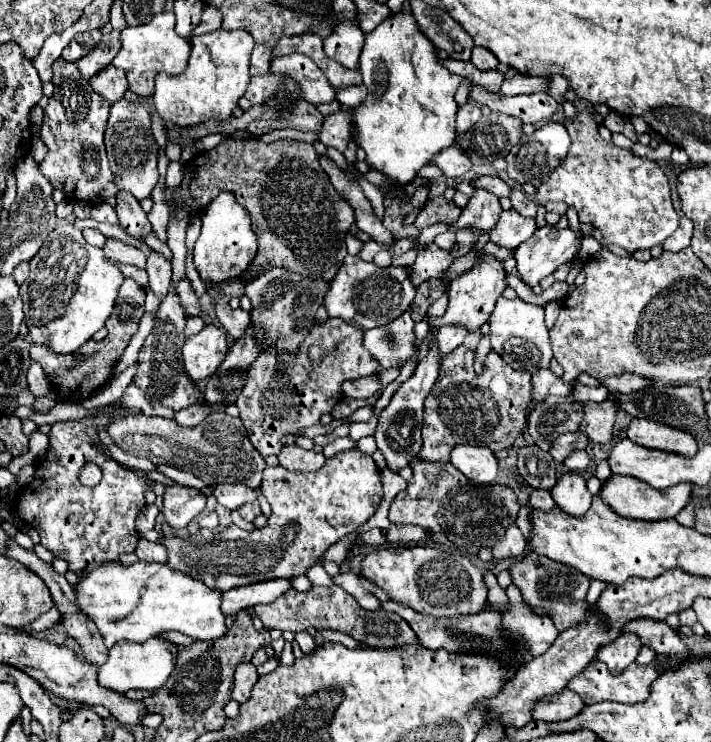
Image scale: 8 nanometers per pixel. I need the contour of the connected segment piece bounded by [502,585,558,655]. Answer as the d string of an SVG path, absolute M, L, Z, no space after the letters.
M510 585L506 589L506 595L510 599L510 609L502 615L502 625L510 631L516 631L524 637L524 641L530 645L532 655L544 653L552 641L558 637L558 631L550 617L534 615L528 605L522 599L522 593Z

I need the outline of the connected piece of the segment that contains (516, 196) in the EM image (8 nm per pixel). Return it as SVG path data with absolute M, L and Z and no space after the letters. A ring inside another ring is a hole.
M514 189L514 191L512 191L510 201L512 201L514 209L516 209L520 215L524 215L524 217L536 217L538 207L536 207L536 203L534 203L526 193L522 193L522 191Z

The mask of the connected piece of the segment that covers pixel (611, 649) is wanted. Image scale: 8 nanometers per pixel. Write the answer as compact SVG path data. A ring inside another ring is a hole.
M622 633L612 645L604 645L604 649L600 649L598 659L606 663L610 673L622 673L630 663L636 661L640 649L642 645L636 635Z

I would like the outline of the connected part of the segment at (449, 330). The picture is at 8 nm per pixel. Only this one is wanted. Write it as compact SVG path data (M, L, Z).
M448 325L440 329L440 351L444 355L448 355L452 349L456 349L458 345L462 345L464 337L468 335L468 331L460 325Z

